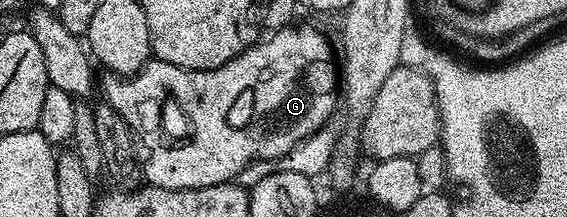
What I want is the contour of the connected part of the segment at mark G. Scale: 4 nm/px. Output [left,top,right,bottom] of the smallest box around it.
[104,24,339,190]

